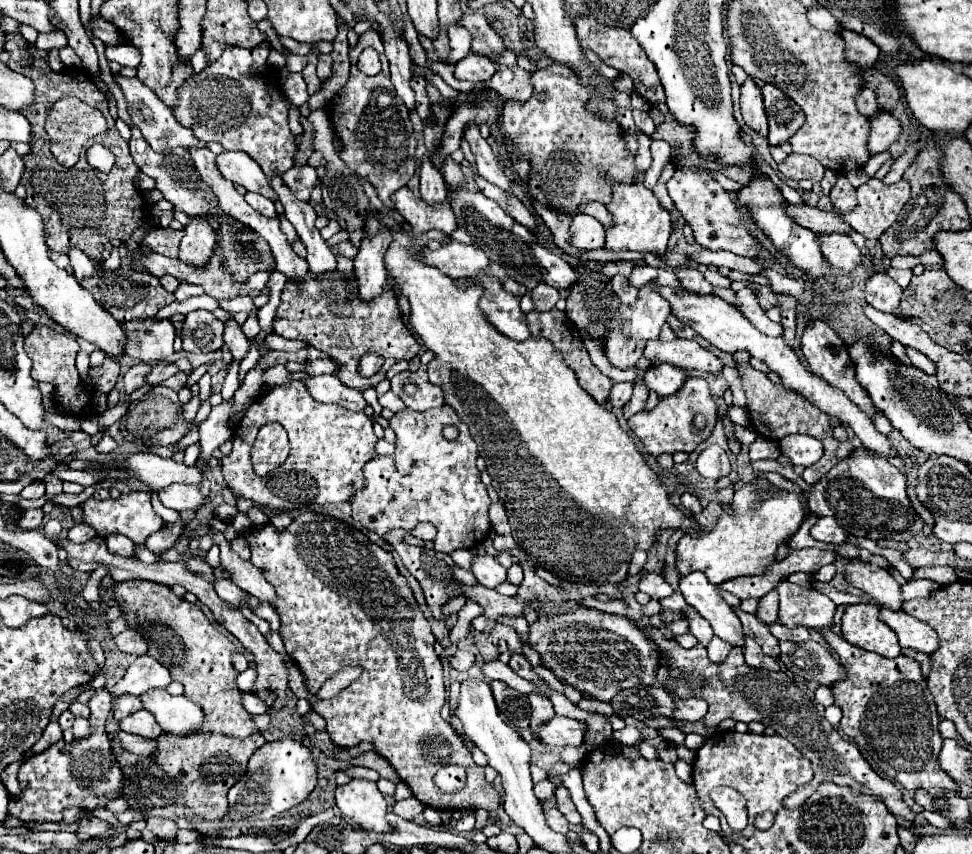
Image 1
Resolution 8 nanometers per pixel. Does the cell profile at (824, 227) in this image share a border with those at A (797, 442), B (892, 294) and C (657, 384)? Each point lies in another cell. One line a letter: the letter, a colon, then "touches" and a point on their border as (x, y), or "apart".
A: apart
B: apart
C: apart

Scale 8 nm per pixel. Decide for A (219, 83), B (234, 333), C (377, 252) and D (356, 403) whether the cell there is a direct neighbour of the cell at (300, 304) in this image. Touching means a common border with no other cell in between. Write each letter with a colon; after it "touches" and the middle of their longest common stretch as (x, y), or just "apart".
A: touches (321, 274)
B: apart
C: touches (372, 299)
D: touches (347, 384)

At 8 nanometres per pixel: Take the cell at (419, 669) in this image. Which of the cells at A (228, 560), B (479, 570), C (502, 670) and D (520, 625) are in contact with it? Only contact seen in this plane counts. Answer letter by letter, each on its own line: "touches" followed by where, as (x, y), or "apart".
A: touches (267, 580)
B: apart
C: apart
D: apart

